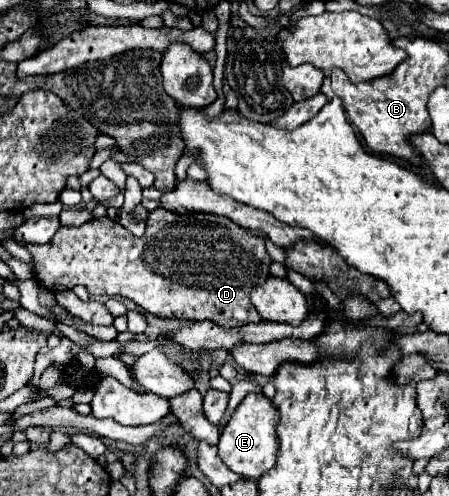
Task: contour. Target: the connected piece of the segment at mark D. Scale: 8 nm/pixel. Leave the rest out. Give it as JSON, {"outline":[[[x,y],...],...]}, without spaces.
{"outline":[[[157,208],[149,214],[149,220],[147,220],[147,228],[145,228],[145,234],[141,238],[135,238],[131,236],[129,230],[125,230],[121,224],[109,220],[107,216],[103,218],[93,218],[89,222],[85,222],[83,226],[77,226],[77,228],[59,228],[57,234],[53,236],[53,240],[49,240],[47,244],[23,244],[31,258],[33,258],[33,278],[39,286],[47,288],[49,292],[63,292],[63,290],[71,290],[75,286],[85,286],[87,292],[91,296],[101,296],[101,294],[107,294],[107,296],[125,296],[129,300],[133,300],[135,304],[139,304],[141,308],[145,308],[147,312],[159,316],[159,318],[179,318],[179,320],[193,320],[193,322],[201,322],[201,320],[209,320],[217,326],[223,326],[223,328],[237,328],[237,326],[243,326],[243,324],[249,324],[249,322],[261,322],[261,316],[257,316],[257,310],[253,308],[251,300],[249,300],[249,292],[257,286],[257,284],[263,284],[271,272],[269,272],[269,266],[271,266],[271,256],[267,254],[265,250],[265,240],[263,238],[257,238],[253,234],[249,234],[245,228],[237,226],[233,220],[229,218],[223,218],[223,216],[217,216],[217,214],[175,214],[175,212],[169,212],[165,208]]]}

